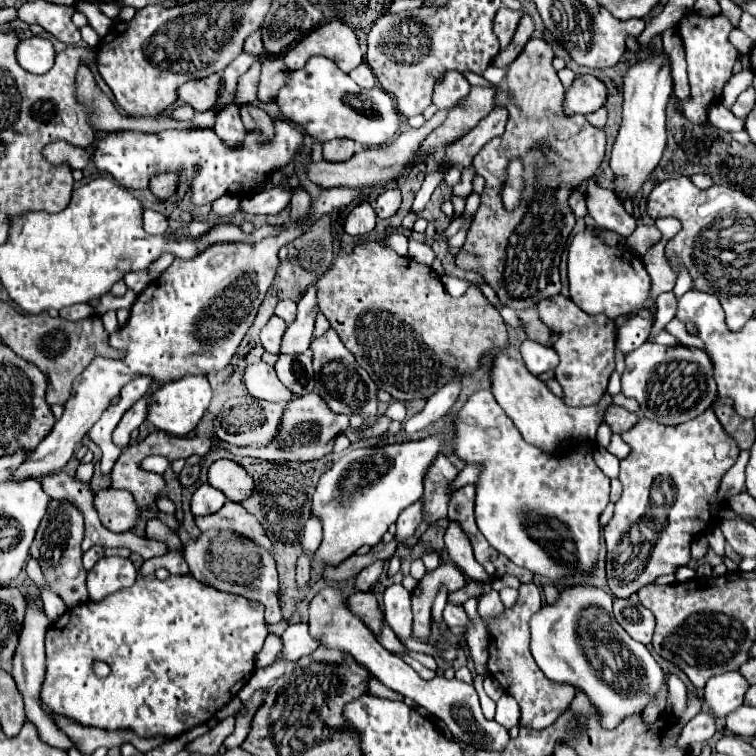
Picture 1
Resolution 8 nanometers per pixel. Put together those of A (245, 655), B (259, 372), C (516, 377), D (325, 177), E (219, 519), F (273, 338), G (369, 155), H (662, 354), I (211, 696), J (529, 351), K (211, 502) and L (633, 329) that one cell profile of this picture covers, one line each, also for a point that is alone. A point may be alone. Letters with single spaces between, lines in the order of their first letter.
A I
B
C
D G
E
F
H
J
K
L

